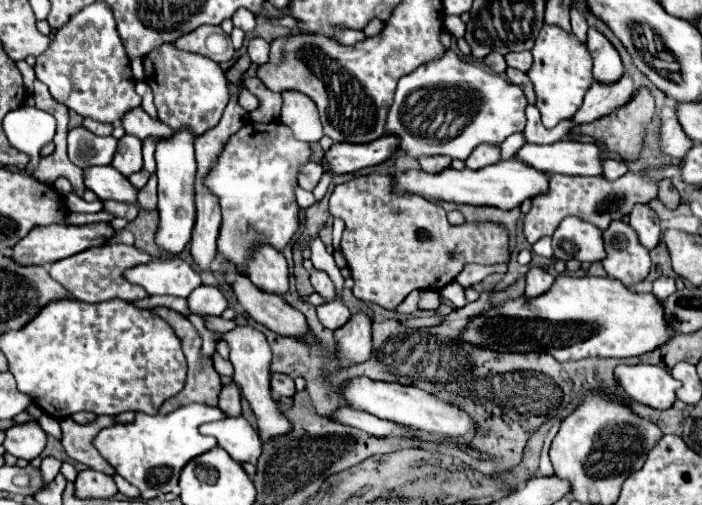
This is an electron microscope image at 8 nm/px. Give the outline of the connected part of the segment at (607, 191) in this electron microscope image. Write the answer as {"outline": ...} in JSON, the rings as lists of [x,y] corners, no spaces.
{"outline":[[[628,172],[612,182],[604,180],[602,176],[584,178],[584,176],[554,174],[554,176],[550,176],[548,192],[538,194],[532,200],[532,208],[524,220],[524,236],[530,244],[540,240],[542,236],[552,236],[554,230],[558,228],[560,220],[564,220],[566,216],[578,216],[578,218],[594,224],[596,228],[606,230],[612,220],[628,216],[628,212],[634,208],[634,204],[650,202],[652,198],[656,198],[656,194],[658,194],[658,186],[654,182],[650,182],[644,172]]]}

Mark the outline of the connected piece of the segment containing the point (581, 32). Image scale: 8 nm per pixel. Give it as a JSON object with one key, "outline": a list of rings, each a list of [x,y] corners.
{"outline":[[[572,6],[572,10],[570,10],[570,20],[572,20],[572,32],[584,42],[586,40],[586,30],[588,30],[588,24],[586,24],[586,18],[584,18],[584,14],[576,8],[576,6]]]}

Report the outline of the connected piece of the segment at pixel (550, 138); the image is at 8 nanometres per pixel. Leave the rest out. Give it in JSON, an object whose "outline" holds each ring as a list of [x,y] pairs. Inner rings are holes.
{"outline":[[[534,104],[526,106],[526,118],[528,122],[524,128],[524,136],[526,136],[526,142],[532,142],[532,144],[554,144],[562,140],[572,128],[572,120],[562,120],[554,128],[544,128],[544,124],[540,122],[540,112]]]}

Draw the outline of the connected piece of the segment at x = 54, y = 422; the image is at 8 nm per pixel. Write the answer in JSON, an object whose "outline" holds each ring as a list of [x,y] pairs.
{"outline":[[[44,413],[38,419],[38,422],[48,435],[54,436],[56,439],[61,440],[62,430],[60,427],[60,422],[57,418],[52,418],[52,416],[48,416],[48,414]]]}

